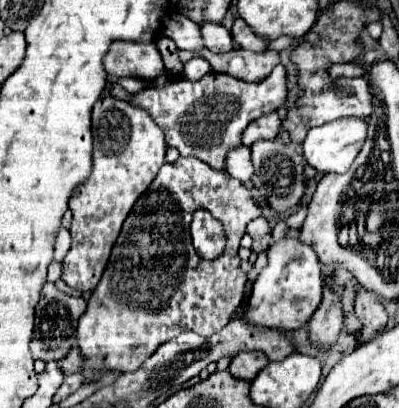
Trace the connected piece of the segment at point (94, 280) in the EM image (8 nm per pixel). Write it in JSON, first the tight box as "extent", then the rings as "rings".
{"extent":[63,96,167,292],"rings":[[[113,96],[97,100],[97,104],[93,106],[93,172],[83,184],[79,184],[73,190],[73,196],[69,200],[69,208],[73,212],[73,220],[69,228],[71,248],[67,256],[63,258],[63,280],[71,288],[85,292],[85,290],[93,290],[99,284],[105,264],[109,260],[111,248],[121,232],[121,224],[125,222],[137,198],[145,192],[145,188],[157,176],[157,170],[165,162],[165,150],[167,150],[165,134],[161,132],[161,128],[157,128],[157,124],[145,110]]]}

